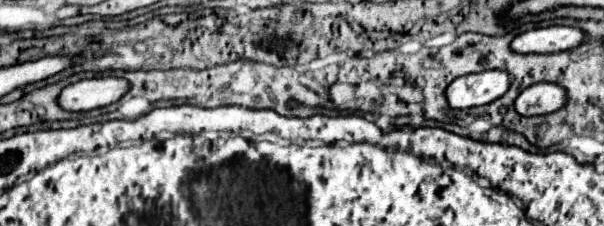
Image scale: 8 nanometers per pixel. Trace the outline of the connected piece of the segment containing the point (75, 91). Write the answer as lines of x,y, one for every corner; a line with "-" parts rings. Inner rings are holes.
116,77
82,79
64,87
56,103
64,111
90,111
118,101
126,93
126,89
128,89
128,83

